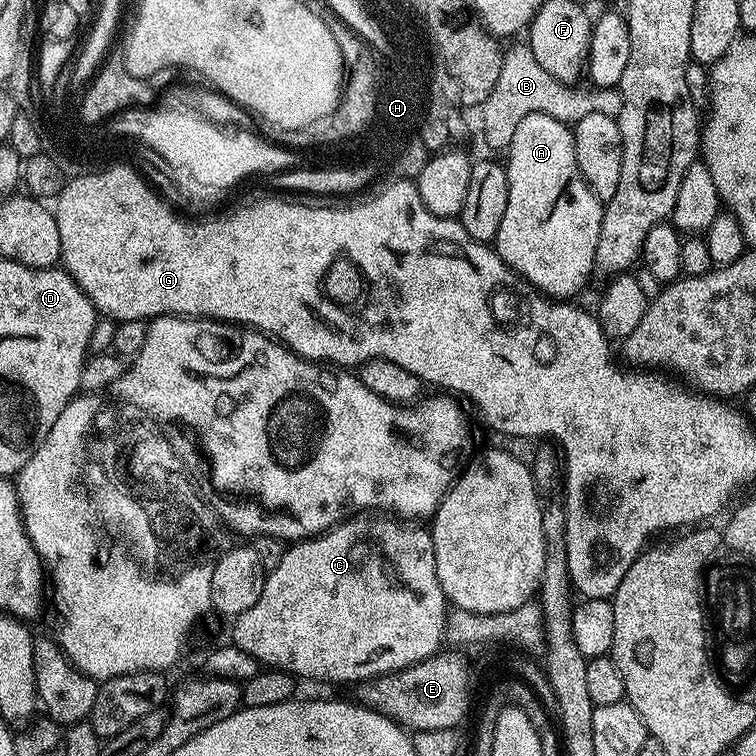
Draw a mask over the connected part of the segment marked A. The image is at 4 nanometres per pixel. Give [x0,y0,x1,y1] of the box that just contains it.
[494,113,604,302]

